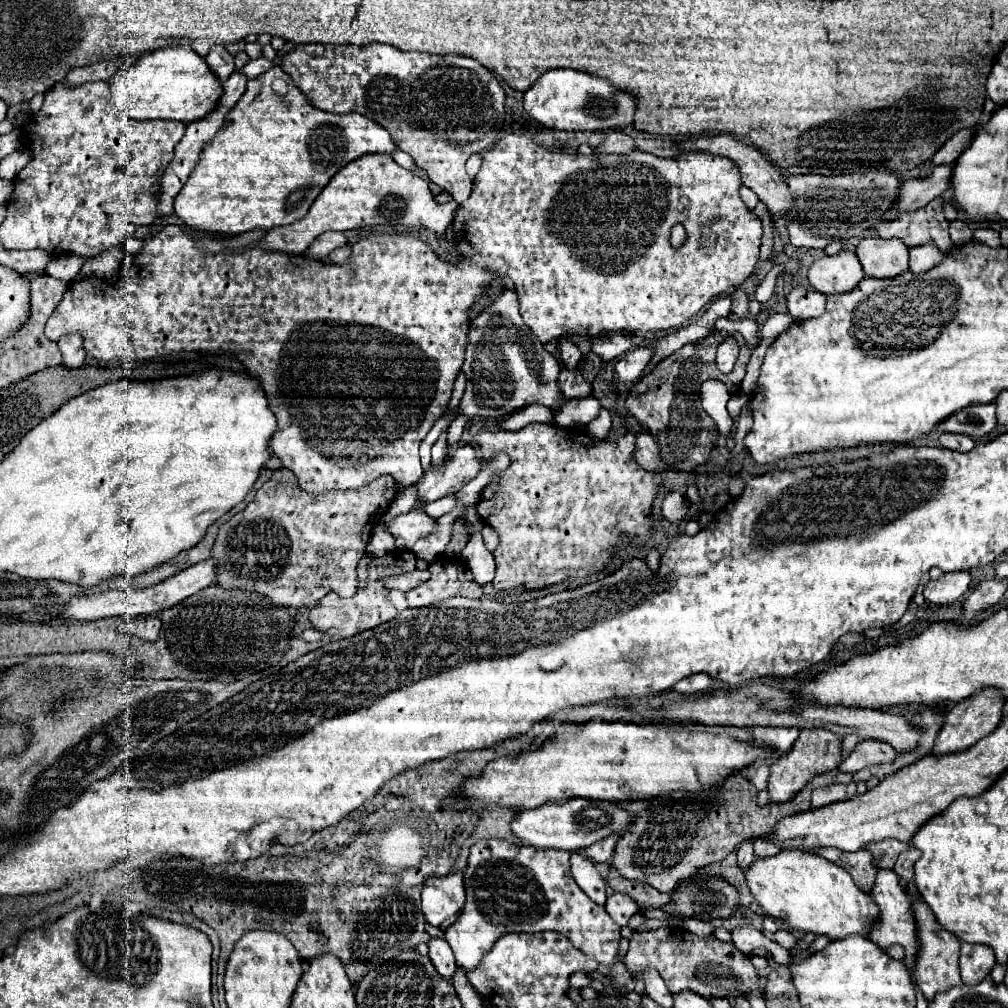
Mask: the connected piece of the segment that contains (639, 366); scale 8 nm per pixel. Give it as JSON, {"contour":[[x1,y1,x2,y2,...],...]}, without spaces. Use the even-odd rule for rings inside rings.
{"contour":[[635,348,635,350,629,350,629,352,619,360,619,364,617,364,617,368,615,368,617,376,619,376,623,382,633,382,633,380,637,380,637,378,643,374,643,370,645,370,645,366,649,364,649,360,653,358,653,354,655,354,653,348]]}

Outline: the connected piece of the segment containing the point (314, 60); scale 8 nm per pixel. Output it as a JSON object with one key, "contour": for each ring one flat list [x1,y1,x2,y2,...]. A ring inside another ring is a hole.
{"contour":[[305,44,295,46,293,52,281,58,281,68,291,76,297,88,307,96,309,104,333,112,333,114,363,114,377,124,381,124,389,134,395,146,407,152,417,168,421,168,429,182,437,184,453,196,455,202,463,202,471,194,473,180,465,172,465,162,471,154,491,148,505,122,505,92,499,80,477,60,461,54,421,54,421,52,401,52,387,44,369,44,369,46,323,46,323,44]]}

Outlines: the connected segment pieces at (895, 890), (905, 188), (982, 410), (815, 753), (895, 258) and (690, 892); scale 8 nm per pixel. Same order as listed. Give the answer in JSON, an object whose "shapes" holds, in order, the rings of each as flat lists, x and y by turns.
{"shapes":[[[879,870,877,874,877,882,871,890,871,898,877,902,879,910,881,910,881,918,873,924,871,928,871,940,881,946,883,950,899,944,905,950,905,964,909,968,909,972,913,974,913,966,917,960,917,952,919,952,919,938,917,938,917,924,915,924,915,916,913,916,913,908,911,908,911,900,905,892,905,888,899,882,899,876,893,870]],[[935,166,929,178,915,178,903,182,899,190,899,202,893,206,893,212,913,212,929,204,933,198,941,196,951,186,951,168,953,166]],[[977,404,963,408,961,412,949,416,937,426,937,432,955,432,955,434,967,434,973,440,983,438,997,426,995,416,995,404]],[[803,728,797,742,793,748,781,756,777,762,771,764,771,774,769,774,769,800,775,804,785,804,793,800,801,788,811,782,815,776,829,772,837,768,841,762,841,738,835,736,833,732,823,732,823,728]],[[867,236,855,246,865,276,893,278,909,268,909,250,901,240]],[[721,878,683,882,675,890,675,908,687,918,703,922,729,920,737,908,737,890]]]}

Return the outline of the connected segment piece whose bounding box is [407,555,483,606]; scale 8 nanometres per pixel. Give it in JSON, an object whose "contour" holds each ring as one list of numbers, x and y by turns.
{"contour":[[442,555,441,558,432,562,431,566,428,566,428,570,431,572,431,578,425,584,407,592,409,606,431,606,431,604,437,604,441,600,460,594,483,594,483,588,473,580,471,570,459,560,449,560,447,556]]}

